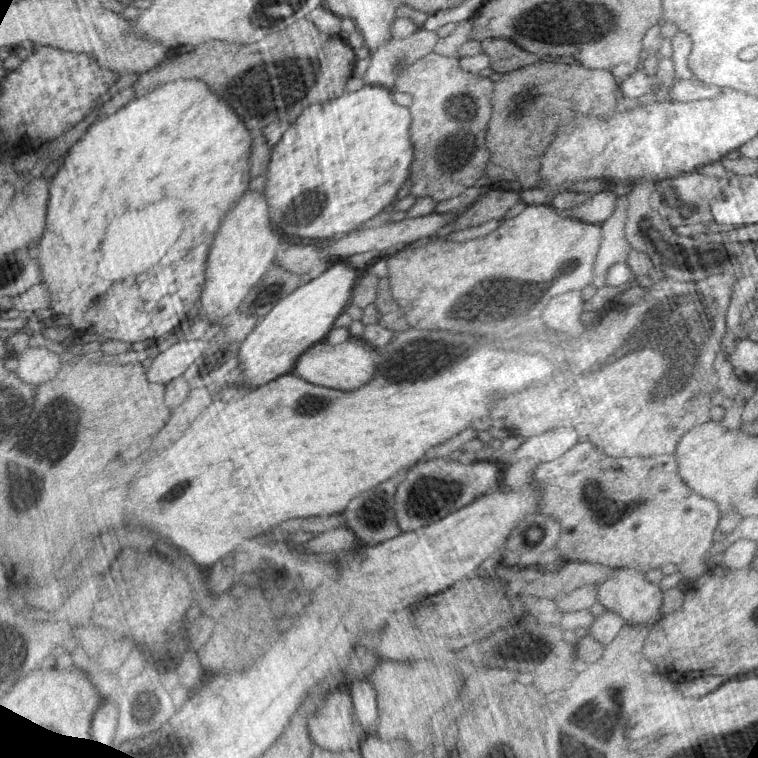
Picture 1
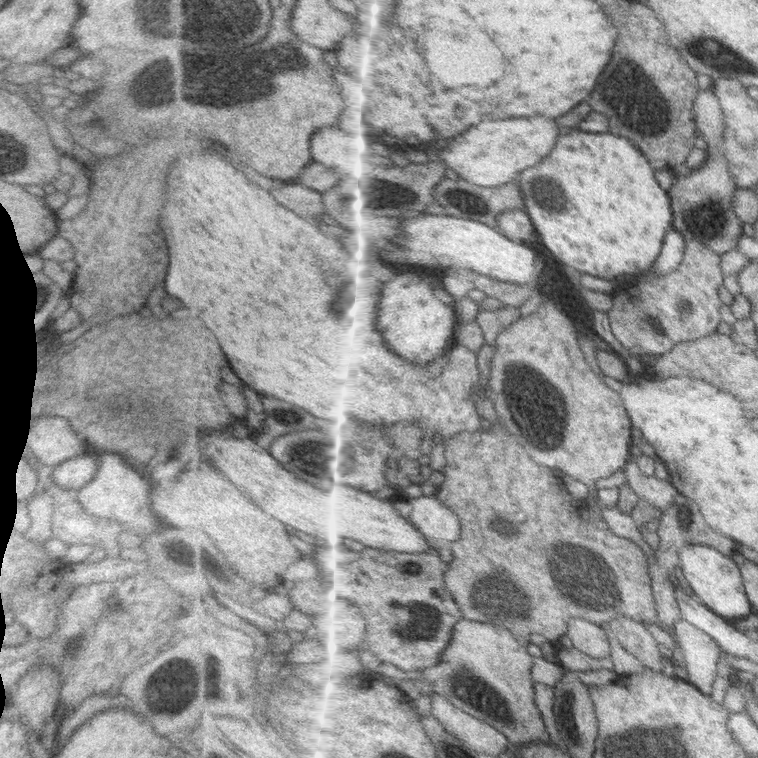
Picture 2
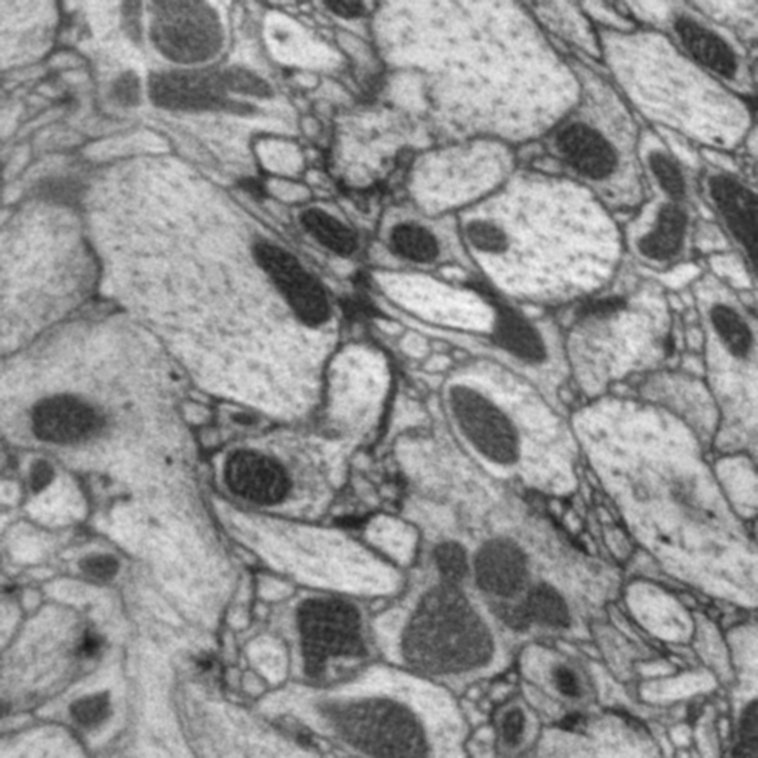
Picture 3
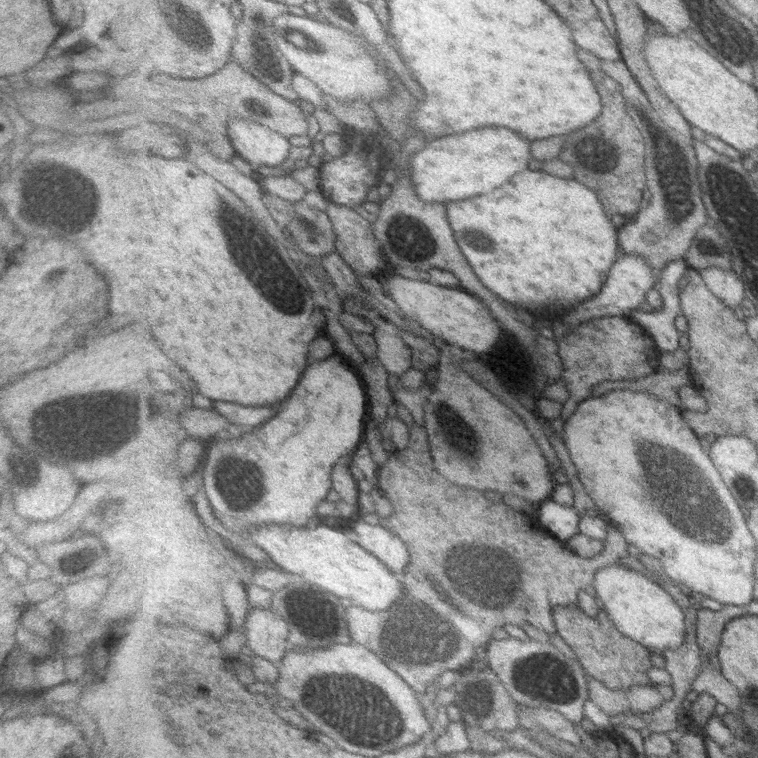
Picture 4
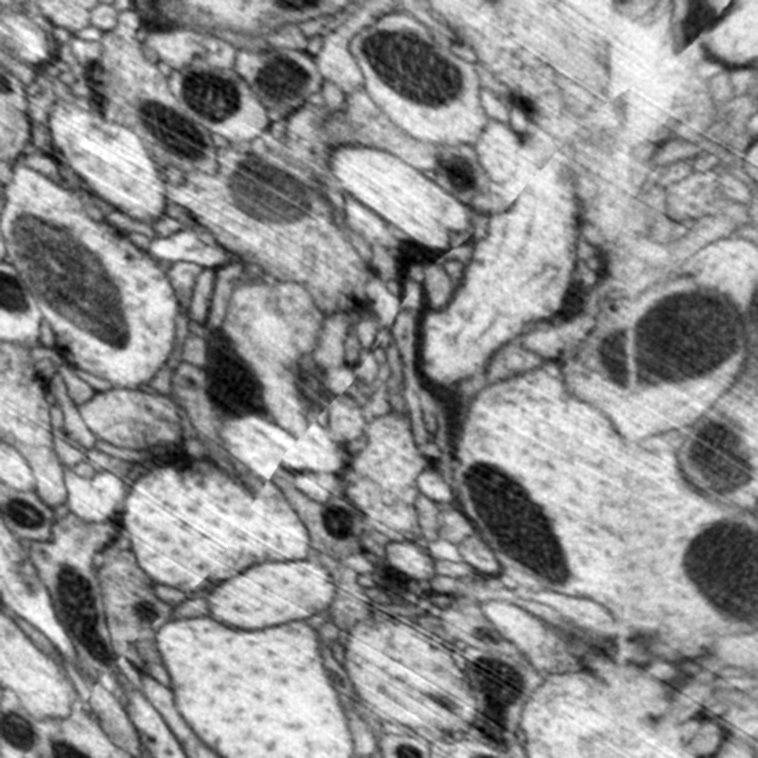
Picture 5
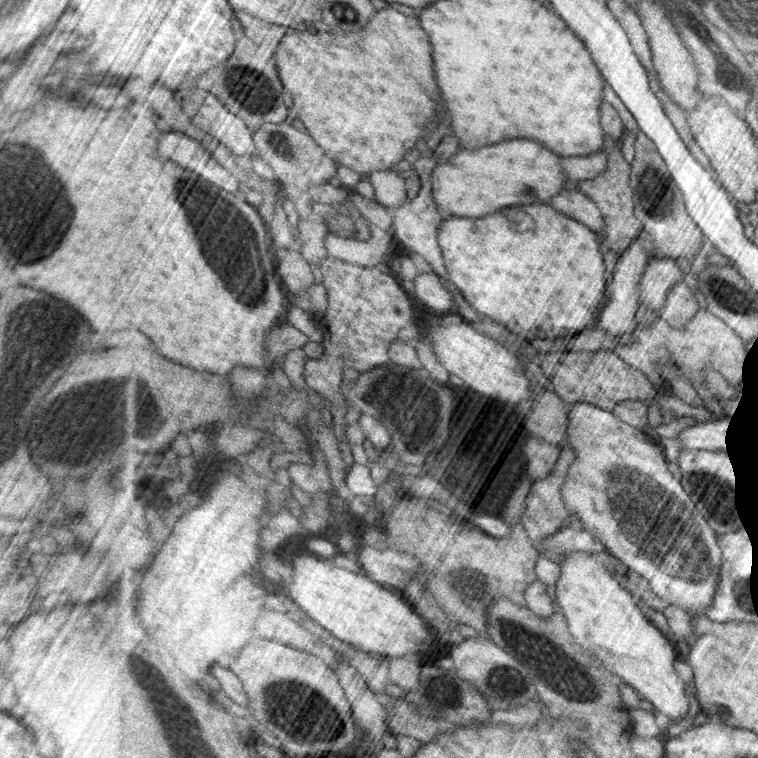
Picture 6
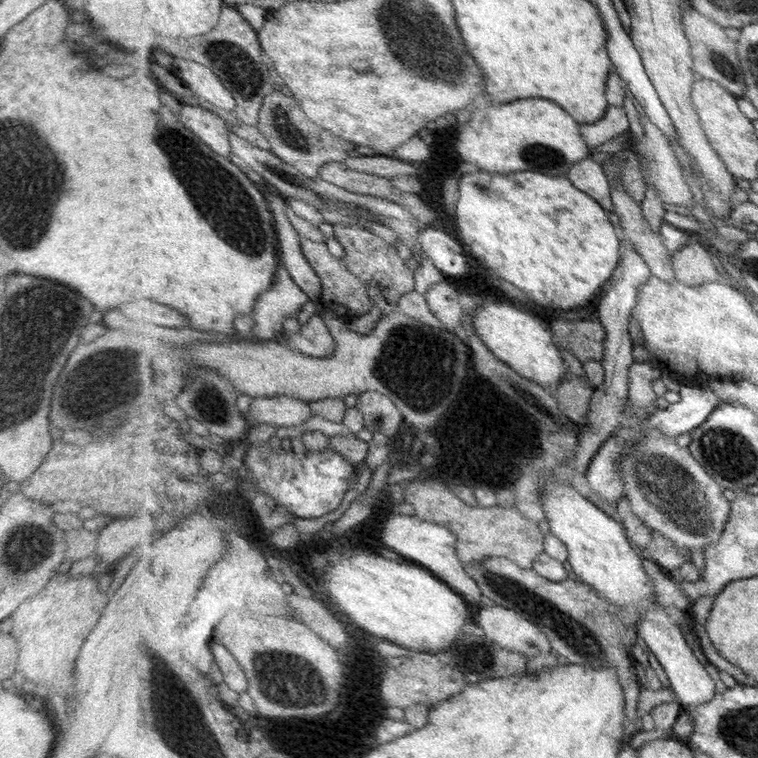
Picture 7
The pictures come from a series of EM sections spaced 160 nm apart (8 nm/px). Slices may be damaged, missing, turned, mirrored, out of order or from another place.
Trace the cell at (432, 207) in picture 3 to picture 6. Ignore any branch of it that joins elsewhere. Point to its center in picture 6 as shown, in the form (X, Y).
(476, 184)

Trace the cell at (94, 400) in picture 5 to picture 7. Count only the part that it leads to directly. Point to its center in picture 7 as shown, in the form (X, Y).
(586, 339)

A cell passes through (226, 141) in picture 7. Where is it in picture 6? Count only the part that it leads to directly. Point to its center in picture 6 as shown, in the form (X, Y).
(194, 156)

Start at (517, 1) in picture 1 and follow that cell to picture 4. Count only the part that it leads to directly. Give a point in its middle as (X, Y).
(747, 398)

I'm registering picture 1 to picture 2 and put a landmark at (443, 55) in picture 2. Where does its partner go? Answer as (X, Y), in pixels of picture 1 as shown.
(131, 253)

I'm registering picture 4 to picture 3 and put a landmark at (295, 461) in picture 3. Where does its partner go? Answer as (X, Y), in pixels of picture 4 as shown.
(287, 462)

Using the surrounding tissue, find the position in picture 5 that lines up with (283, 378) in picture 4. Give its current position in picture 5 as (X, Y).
(483, 389)

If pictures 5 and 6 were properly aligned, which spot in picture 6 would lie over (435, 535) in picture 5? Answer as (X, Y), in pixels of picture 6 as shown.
(312, 248)

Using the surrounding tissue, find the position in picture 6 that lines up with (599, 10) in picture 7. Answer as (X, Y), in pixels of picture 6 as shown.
(604, 38)

